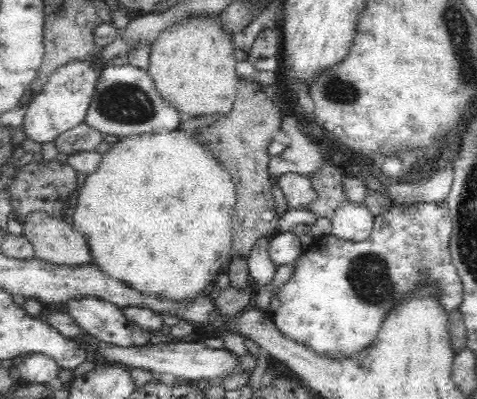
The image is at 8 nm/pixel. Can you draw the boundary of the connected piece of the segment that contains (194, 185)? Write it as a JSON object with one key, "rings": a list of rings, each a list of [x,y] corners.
{"rings":[[[182,130],[172,131],[172,133],[156,133],[156,135],[142,135],[142,137],[124,137],[120,141],[111,145],[112,148],[106,154],[101,155],[99,166],[90,175],[84,177],[84,183],[77,197],[77,204],[73,215],[71,226],[86,240],[86,246],[92,263],[98,266],[98,269],[124,283],[129,289],[134,289],[152,298],[164,298],[170,302],[179,302],[186,298],[194,298],[199,291],[210,290],[215,284],[217,277],[225,271],[225,266],[229,262],[231,243],[233,240],[231,223],[233,209],[237,201],[232,176],[216,162],[216,158],[207,153],[206,149],[197,141],[185,135]]]}

